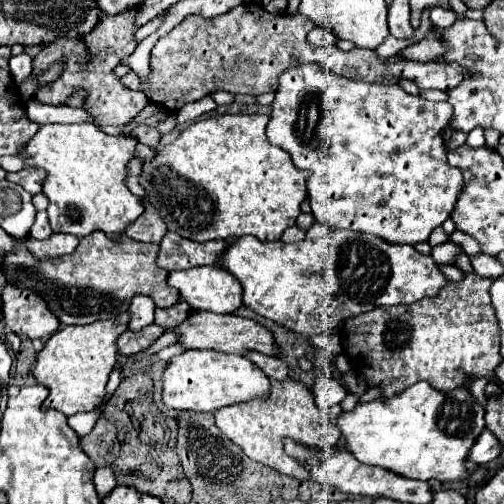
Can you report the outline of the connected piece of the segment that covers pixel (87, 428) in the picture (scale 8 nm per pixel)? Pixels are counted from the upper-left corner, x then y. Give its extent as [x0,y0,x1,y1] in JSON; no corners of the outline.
[68,411,98,435]

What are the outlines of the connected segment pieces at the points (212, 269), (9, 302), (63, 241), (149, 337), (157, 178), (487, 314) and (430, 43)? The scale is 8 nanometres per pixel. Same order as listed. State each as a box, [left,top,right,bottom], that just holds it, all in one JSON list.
[[168,265,242,313],[2,285,60,339],[24,233,80,259],[118,325,164,355],[140,115,308,243],[340,273,502,399],[402,29,447,61]]

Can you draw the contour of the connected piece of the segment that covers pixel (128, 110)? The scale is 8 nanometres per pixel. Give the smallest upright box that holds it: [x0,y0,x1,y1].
[34,7,150,127]

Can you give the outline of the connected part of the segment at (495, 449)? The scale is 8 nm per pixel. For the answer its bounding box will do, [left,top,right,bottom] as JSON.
[470,429,502,465]

